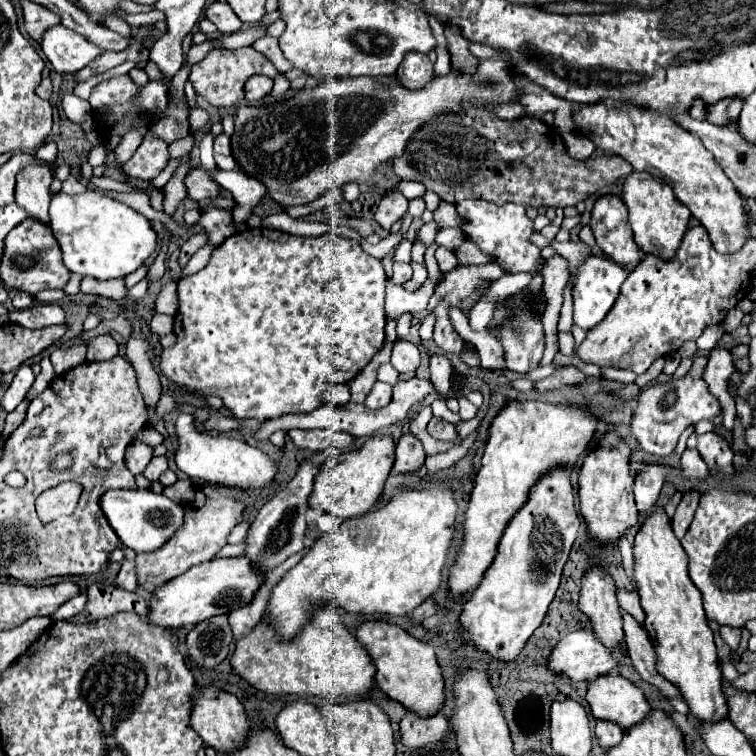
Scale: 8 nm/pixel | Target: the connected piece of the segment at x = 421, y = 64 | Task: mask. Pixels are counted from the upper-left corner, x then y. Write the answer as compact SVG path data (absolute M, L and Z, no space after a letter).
M407 52L395 76L403 82L403 86L415 90L415 88L423 88L433 78L433 74L435 74L433 64L429 62L427 54Z

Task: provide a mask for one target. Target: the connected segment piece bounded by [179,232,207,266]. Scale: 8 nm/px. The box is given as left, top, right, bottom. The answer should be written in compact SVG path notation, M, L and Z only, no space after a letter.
M201 232L201 234L195 234L195 236L191 236L183 246L181 246L181 254L179 254L179 264L181 266L185 266L187 262L189 262L189 258L201 248L201 246L205 246L205 234Z

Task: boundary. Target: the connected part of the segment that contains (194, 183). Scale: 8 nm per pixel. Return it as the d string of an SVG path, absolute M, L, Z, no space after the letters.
M193 168L187 172L185 176L185 188L187 188L187 198L191 200L213 200L219 192L219 184L213 182L205 170L199 170L199 168Z

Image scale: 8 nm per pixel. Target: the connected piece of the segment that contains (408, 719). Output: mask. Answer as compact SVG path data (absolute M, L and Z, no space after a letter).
M405 710L405 716L401 720L401 740L409 748L419 748L441 740L447 728L449 722L445 714L433 714L423 718L411 710Z

